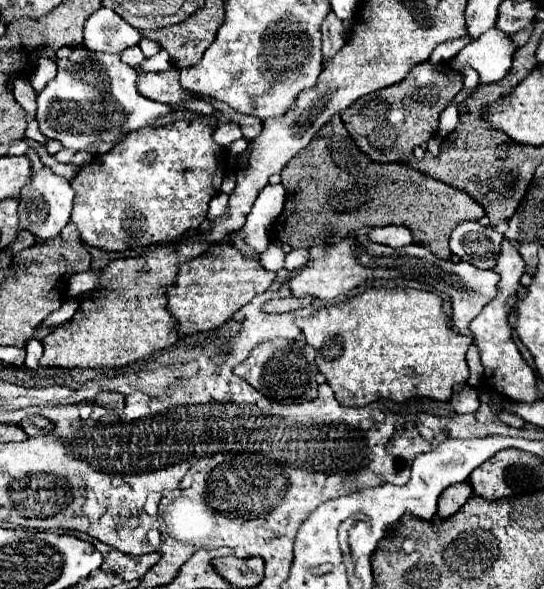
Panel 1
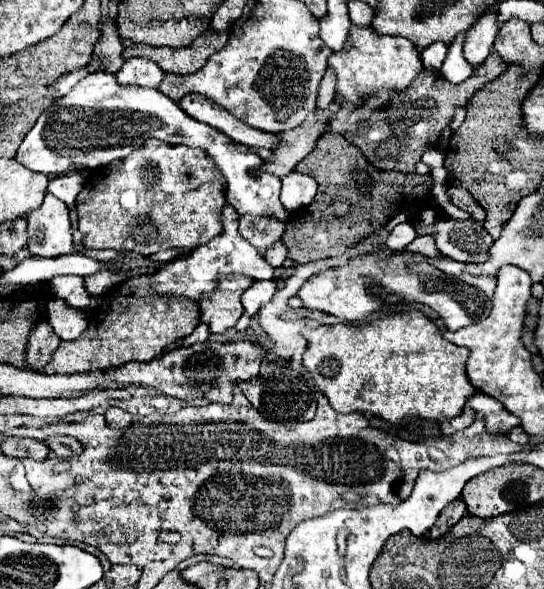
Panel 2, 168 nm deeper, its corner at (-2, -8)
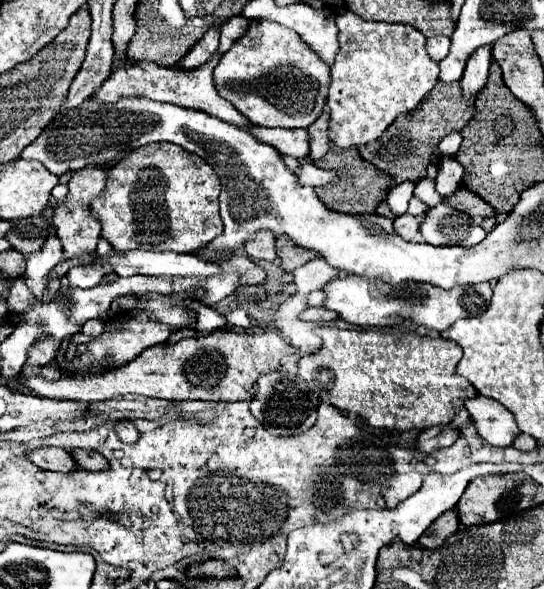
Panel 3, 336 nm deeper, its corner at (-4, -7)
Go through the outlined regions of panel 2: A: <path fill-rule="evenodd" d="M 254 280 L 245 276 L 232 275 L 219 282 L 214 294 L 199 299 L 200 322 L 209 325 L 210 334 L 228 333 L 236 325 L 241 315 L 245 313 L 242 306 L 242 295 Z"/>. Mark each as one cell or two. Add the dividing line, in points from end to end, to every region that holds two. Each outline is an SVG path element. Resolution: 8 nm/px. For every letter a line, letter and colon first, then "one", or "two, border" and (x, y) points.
A: one

